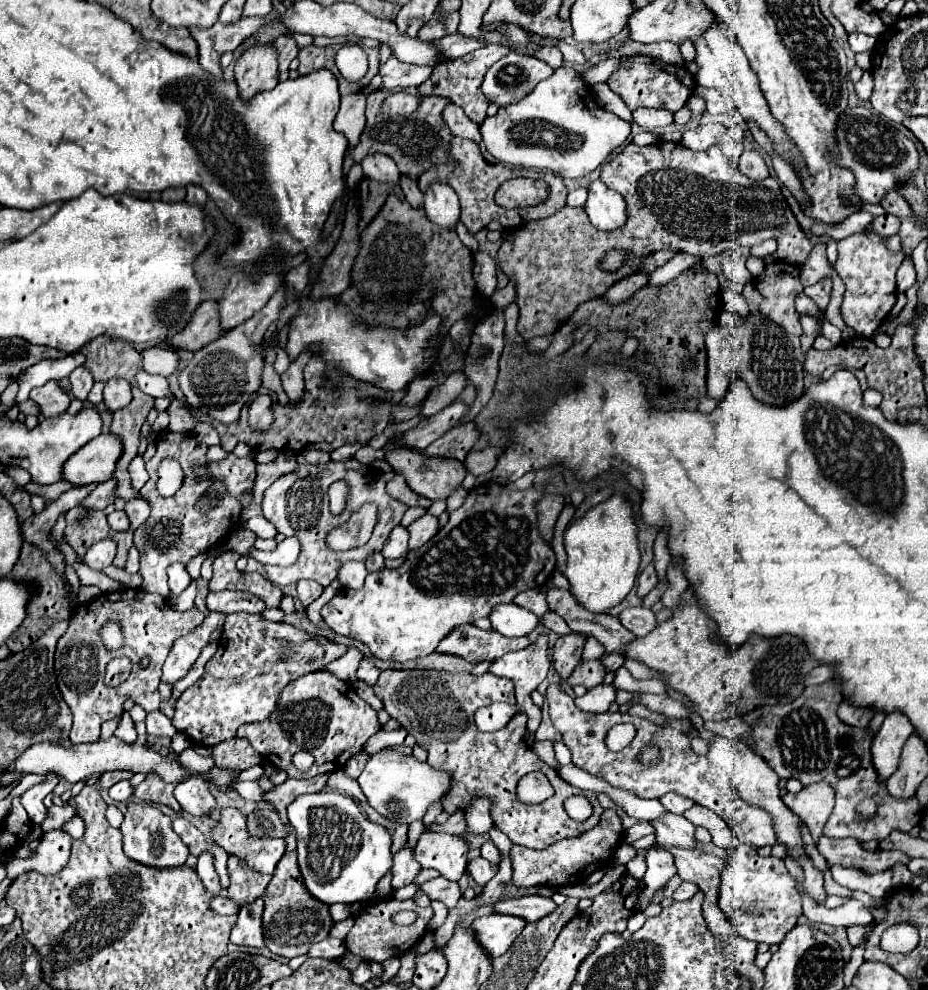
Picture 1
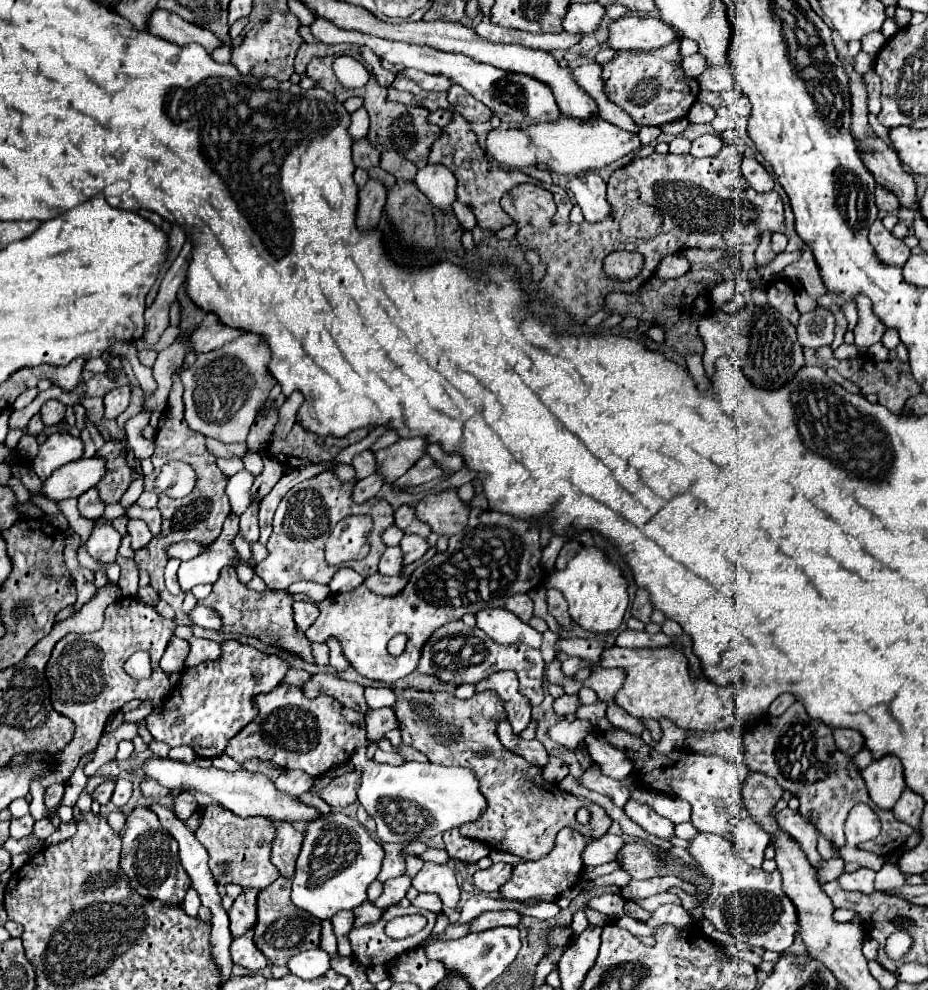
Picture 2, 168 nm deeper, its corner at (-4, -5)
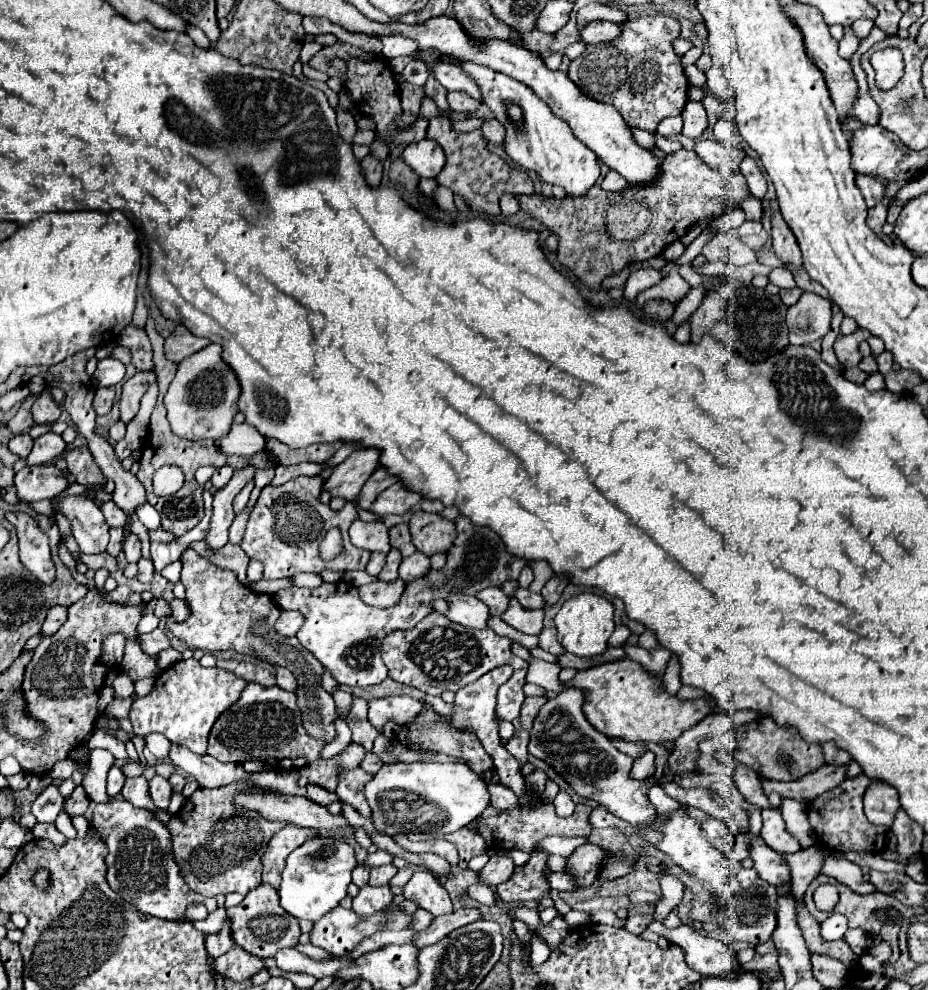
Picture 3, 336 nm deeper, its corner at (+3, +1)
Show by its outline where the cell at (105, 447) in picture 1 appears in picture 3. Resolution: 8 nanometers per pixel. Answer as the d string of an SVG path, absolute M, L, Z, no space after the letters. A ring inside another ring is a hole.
M26 466L14 476L14 486L18 488L18 500L36 502L64 492L68 482L56 466Z

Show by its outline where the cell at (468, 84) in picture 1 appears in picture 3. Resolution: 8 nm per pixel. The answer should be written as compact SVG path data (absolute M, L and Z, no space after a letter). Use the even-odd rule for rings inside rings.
M448 92L446 100L448 100L450 110L454 110L454 112L470 112L470 114L474 114L480 108L480 102L472 100L464 92Z

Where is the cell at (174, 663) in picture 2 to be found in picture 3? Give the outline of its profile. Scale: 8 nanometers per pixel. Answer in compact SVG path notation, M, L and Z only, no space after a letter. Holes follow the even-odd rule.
M156 628L156 630L154 630L154 632L150 632L150 634L142 634L142 636L140 636L140 644L138 644L138 646L142 648L142 652L144 652L144 654L154 656L154 654L160 654L162 650L170 648L170 642L168 642L168 638L166 638L164 630Z

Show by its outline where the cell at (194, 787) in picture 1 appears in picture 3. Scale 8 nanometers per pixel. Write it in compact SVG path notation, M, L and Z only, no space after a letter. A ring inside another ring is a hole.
M154 776L150 782L148 782L148 792L152 796L152 802L156 804L156 808L160 810L166 810L168 804L170 804L170 796L172 796L172 786L166 778L162 776Z

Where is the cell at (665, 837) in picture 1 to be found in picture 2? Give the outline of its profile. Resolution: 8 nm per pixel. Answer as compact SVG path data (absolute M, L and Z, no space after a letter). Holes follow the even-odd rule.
M629 800L625 804L625 814L637 822L645 832L657 836L657 838L663 838L663 840L669 840L675 836L675 824L663 816L659 816L657 812L653 812L649 806L645 804L637 804L633 800Z

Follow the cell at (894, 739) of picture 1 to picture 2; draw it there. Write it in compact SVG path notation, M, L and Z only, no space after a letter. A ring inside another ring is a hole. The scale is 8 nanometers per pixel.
M887 754L879 760L873 760L861 774L865 778L873 802L879 808L893 808L905 788L905 776L899 758Z

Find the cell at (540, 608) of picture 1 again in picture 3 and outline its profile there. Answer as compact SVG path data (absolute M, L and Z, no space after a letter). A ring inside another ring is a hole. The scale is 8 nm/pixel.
M484 588L476 594L476 598L482 600L488 606L490 614L496 614L496 616L500 616L508 608L508 602L510 602L510 598L500 588Z

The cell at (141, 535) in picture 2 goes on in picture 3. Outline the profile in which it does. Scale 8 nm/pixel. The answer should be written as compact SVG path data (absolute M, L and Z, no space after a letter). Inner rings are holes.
M130 534L124 542L124 556L128 562L138 562L140 560L140 540L136 534Z

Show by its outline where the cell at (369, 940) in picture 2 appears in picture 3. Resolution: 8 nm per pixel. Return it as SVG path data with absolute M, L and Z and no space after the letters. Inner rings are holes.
M336 906L332 912L328 912L322 920L318 920L310 932L310 944L326 950L332 956L344 956L348 954L362 938L372 936L376 930L404 930L408 928L412 922L410 914L404 912L396 912L390 918L384 918L384 912L376 912L372 918L366 918L364 922L358 920L358 916L352 910L346 910L342 906Z

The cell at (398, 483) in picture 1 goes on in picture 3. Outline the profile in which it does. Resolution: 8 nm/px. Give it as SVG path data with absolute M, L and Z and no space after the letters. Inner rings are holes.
M398 524L398 526L390 528L390 546L400 550L402 558L408 558L408 556L412 556L412 552L416 552L416 548L410 540L408 524Z

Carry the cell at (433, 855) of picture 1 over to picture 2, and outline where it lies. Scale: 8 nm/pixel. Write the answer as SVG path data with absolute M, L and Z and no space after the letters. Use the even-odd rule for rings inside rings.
M425 862L421 872L413 878L413 886L419 892L437 892L443 900L443 906L453 908L459 902L459 884L455 878L455 870L447 864Z

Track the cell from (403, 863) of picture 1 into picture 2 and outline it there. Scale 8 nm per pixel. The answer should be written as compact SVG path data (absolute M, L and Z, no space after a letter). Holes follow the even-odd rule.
M407 874L399 876L399 878L391 878L385 882L383 894L373 904L379 908L389 908L389 906L393 906L405 898L405 892L409 886L411 886L411 876L407 876Z

